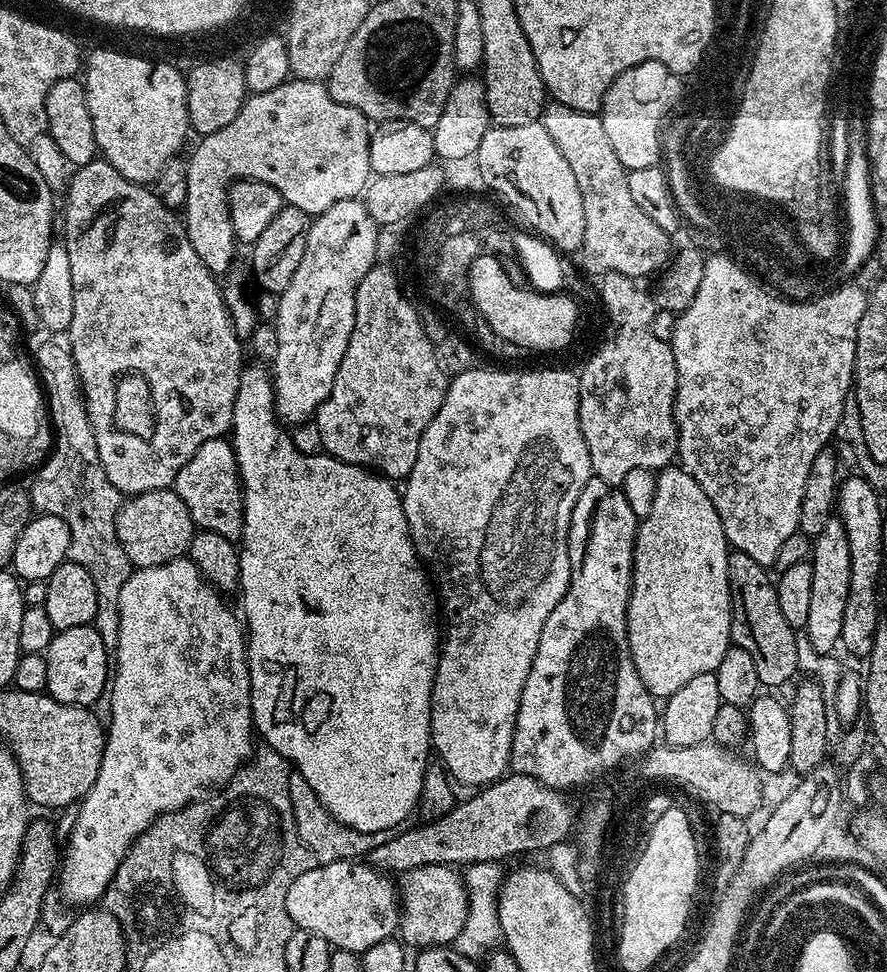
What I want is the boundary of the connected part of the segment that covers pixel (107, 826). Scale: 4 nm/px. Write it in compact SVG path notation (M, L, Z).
M181 558L181 559L179 559L179 560L171 560L171 561L170 561L170 562L166 562L166 563L165 563L165 564L163 564L163 565L162 565L162 566L150 566L150 567L149 567L149 568L138 568L138 569L135 569L135 570L133 570L133 572L131 572L131 573L130 573L130 575L128 575L128 577L127 577L127 578L126 578L126 582L125 582L125 583L124 583L124 585L123 585L123 586L122 586L122 594L121 594L121 595L120 595L120 625L119 625L119 626L118 626L118 634L117 634L117 635L116 635L116 647L115 647L115 649L114 649L114 675L113 675L113 676L112 676L112 677L111 677L111 680L110 680L110 696L111 696L111 692L112 692L112 717L110 717L110 718L109 718L109 720L106 720L106 739L105 739L105 742L104 742L104 753L103 753L103 754L102 754L102 766L98 766L98 778L94 778L94 786L90 786L90 790L89 790L89 791L88 791L88 792L87 792L87 794L85 794L85 796L84 796L84 799L83 799L83 800L81 800L81 801L79 801L79 804L78 804L78 807L77 807L77 808L76 808L76 809L75 809L75 812L76 812L76 811L77 811L77 812L76 812L76 821L74 821L74 822L73 822L73 824L72 824L72 833L70 833L70 834L69 834L69 836L68 836L68 848L67 848L67 844L66 844L66 851L65 851L65 852L64 852L64 853L63 853L63 856L62 856L62 867L61 867L61 868L60 868L60 869L59 869L59 872L58 872L58 888L59 888L59 884L60 884L60 892L61 892L61 894L62 894L62 895L64 895L64 896L65 896L65 898L66 898L66 899L68 899L68 900L69 900L69 902L70 902L70 903L72 903L72 904L84 904L84 905L80 905L80 906L88 906L88 905L91 905L91 904L88 904L88 903L90 903L90 902L91 902L91 900L96 900L96 901L99 901L99 900L100 900L100 899L101 899L101 897L103 897L103 895L104 895L104 893L105 893L105 892L107 892L107 891L108 891L108 889L109 889L109 888L111 888L111 887L112 887L112 880L113 880L113 879L114 879L114 878L115 878L115 877L116 877L116 871L117 871L117 870L118 870L118 866L119 866L119 865L120 865L120 863L121 863L121 862L122 862L122 861L124 861L124 859L125 859L125 858L126 858L126 854L127 854L127 853L128 853L128 852L129 852L129 850L130 850L130 849L131 849L131 848L132 848L132 843L134 843L134 841L136 841L136 840L137 840L137 838L139 838L139 837L140 837L140 836L141 836L141 835L142 835L142 833L143 833L143 832L144 832L144 831L145 831L145 830L147 830L147 828L151 828L151 826L152 826L152 823L153 823L153 822L155 822L155 820L156 820L156 819L158 819L158 818L159 818L159 817L160 817L160 816L165 816L165 814L167 814L167 812L176 812L176 811L177 811L177 810L178 810L178 809L180 809L180 808L184 808L184 807L185 807L185 806L187 806L187 805L188 805L188 804L190 804L190 803L192 803L192 801L193 801L193 800L195 800L195 799L197 799L197 797L199 797L199 796L200 796L200 795L201 795L201 794L204 794L204 793L207 793L207 792L208 792L208 791L209 791L209 790L216 790L216 789L219 789L219 788L220 788L220 787L221 787L221 786L224 786L224 785L227 785L227 783L228 783L228 781L229 781L229 780L231 780L231 779L232 779L232 777L233 777L233 776L235 776L235 774L236 774L236 772L237 772L237 771L238 771L238 770L239 770L239 769L240 769L240 768L243 768L243 767L244 767L244 765L245 765L245 764L247 764L247 763L248 763L248 761L249 761L249 759L250 759L250 757L251 757L251 756L252 756L252 755L253 755L253 752L254 752L254 743L253 743L253 744L252 744L252 736L253 736L253 740L254 740L254 725L253 725L253 723L252 723L252 691L251 691L251 690L250 690L250 678L249 678L249 677L248 677L248 650L247 650L247 647L246 647L246 628L245 628L245 625L244 625L244 624L243 624L243 623L242 623L242 620L241 620L241 617L240 617L240 616L239 616L239 615L237 615L237 613L236 613L236 616L237 616L237 617L236 617L236 616L235 616L235 614L234 614L234 613L232 613L232 608L231 608L231 606L230 606L230 605L228 605L228 604L227 604L227 602L226 602L226 601L224 601L224 600L223 600L223 599L224 599L224 600L227 600L227 599L225 599L225 597L224 597L224 596L223 596L223 595L222 595L222 593L221 593L221 591L220 591L220 589L218 589L218 588L216 588L216 587L214 587L214 585L212 585L212 583L211 583L211 582L209 582L209 580L207 580L207 578L205 578L205 576L204 576L204 575L202 575L202 573L200 573L200 571L199 571L199 570L198 570L198 566L197 566L197 565L196 565L196 564L195 564L195 562L194 562L194 561L192 561L192 560L189 560L189 559L187 559L187 558Z

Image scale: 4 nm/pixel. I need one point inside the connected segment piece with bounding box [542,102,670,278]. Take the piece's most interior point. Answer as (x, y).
(620, 237)

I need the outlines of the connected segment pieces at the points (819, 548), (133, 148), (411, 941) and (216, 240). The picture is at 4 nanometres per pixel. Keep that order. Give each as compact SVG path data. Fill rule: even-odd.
M838 518L826 522L822 534L818 534L810 544L810 563L814 570L810 597L810 614L806 618L803 632L809 636L814 649L835 653L840 644L842 634L842 618L846 614L848 587L852 566L850 562L850 542L847 541L846 530Z
M109 46L97 47L92 57L86 62L87 70L83 82L86 90L86 102L90 106L90 122L94 122L94 138L99 155L107 160L118 174L136 184L151 185L151 180L160 180L169 164L177 159L176 151L190 136L188 123L188 103L186 90L188 81L185 73L174 66L167 68L151 68L144 60L136 59L134 54L119 56Z
M431 864L403 873L400 880L402 909L398 932L401 941L416 950L455 943L468 913L468 891L463 877L449 865Z
M292 78L269 92L249 95L238 117L222 130L216 131L213 136L203 137L188 160L188 168L186 164L186 171L182 176L182 181L184 180L182 219L184 227L188 230L190 246L194 246L198 258L202 258L204 265L214 274L227 273L233 267L232 259L236 256L238 241L232 234L220 236L220 224L229 223L228 189L234 181L240 179L266 182L267 185L274 186L283 194L289 207L300 209L314 218L340 201L357 199L372 178L370 140L368 118L353 107L333 99L327 85L321 81Z

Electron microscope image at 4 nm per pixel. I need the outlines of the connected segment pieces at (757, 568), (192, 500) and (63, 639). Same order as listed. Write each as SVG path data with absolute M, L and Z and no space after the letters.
M732 550L728 554L728 585L732 591L732 644L746 650L754 658L761 685L768 690L780 688L798 672L798 653L795 646L797 629L782 618L778 594L769 569L754 562L750 554Z
M227 439L202 442L198 450L178 470L174 485L178 498L190 510L192 523L197 529L222 534L222 538L236 542L244 534L244 486L240 483L240 467L236 464L236 451Z
M95 625L74 626L69 630L57 631L47 651L47 693L56 701L64 705L78 705L80 707L93 707L100 696L105 695L110 678L110 652L102 642Z

